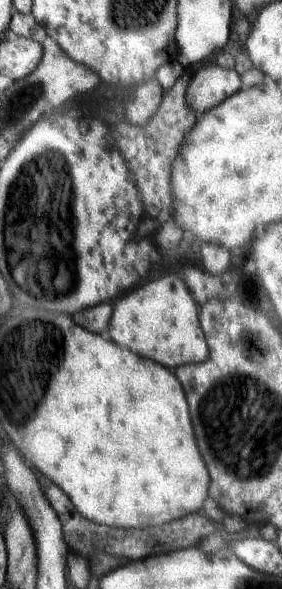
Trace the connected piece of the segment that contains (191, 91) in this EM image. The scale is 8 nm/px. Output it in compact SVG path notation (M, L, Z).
M208 64L206 68L198 68L196 74L193 72L187 84L187 104L199 118L238 92L240 85L240 75L234 69Z

